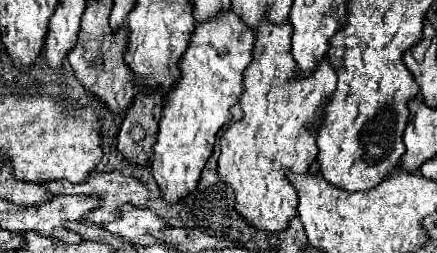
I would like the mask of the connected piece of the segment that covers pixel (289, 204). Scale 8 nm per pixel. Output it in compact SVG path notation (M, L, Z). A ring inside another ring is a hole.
M262 22L256 32L254 60L244 72L244 94L240 106L244 118L228 126L220 138L218 176L234 194L234 210L248 226L266 232L282 232L296 216L298 196L286 178L286 172L306 174L316 160L316 136L304 124L316 118L318 102L324 102L336 90L336 72L324 58L306 78L296 80L296 62L290 54L290 22L274 26Z

